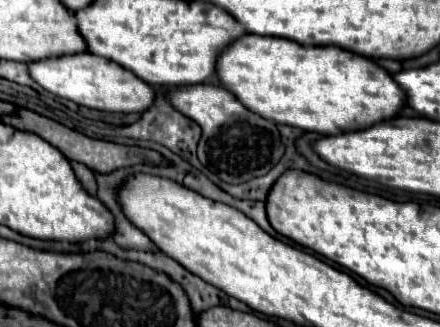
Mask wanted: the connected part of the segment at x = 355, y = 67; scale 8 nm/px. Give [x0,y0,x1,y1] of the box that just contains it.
[216,36,406,136]

